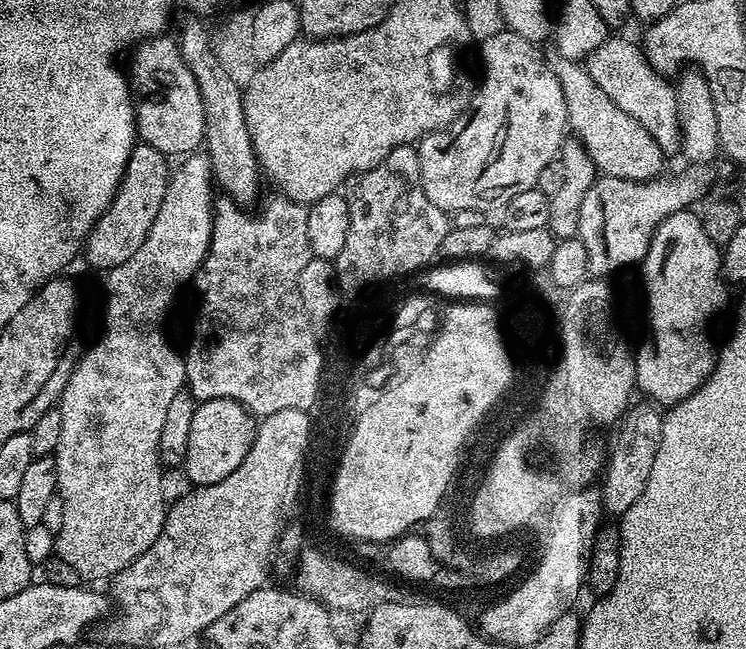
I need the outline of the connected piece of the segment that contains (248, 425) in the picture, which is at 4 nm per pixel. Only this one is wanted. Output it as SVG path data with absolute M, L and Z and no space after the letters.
M230 398L199 401L194 410L194 422L190 422L190 442L182 469L183 475L188 475L189 485L222 482L222 478L234 474L234 470L242 466L242 458L250 454L257 427L257 417Z

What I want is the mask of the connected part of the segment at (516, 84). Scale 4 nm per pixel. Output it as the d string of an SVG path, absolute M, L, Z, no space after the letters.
M507 30L494 34L494 38L479 41L478 60L482 65L482 79L472 98L470 115L455 129L456 133L452 130L428 132L415 145L422 166L422 190L426 190L426 198L430 198L430 202L443 212L454 214L458 210L487 209L488 203L500 195L510 197L522 190L535 188L541 183L544 167L559 157L566 143L564 132L569 131L566 98L545 53L536 48L539 47L533 41L522 38L522 34Z

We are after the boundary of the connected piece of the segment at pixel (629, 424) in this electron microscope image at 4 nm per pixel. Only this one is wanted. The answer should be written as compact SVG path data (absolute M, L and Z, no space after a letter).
M637 403L619 425L620 433L616 436L616 445L613 446L612 457L608 460L608 473L604 476L603 511L608 514L613 512L613 517L616 518L630 510L630 506L638 502L642 490L646 490L646 482L650 478L650 470L654 470L654 458L658 458L658 446L662 442L664 416L661 409L651 403L643 403Z

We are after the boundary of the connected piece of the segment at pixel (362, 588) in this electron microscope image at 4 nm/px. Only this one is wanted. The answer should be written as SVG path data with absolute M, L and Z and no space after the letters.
M305 546L294 564L294 569L296 569L297 584L295 587L303 595L319 600L325 608L335 610L337 613L340 611L364 614L380 604L404 602L409 599L406 589L399 588L398 585L391 584L390 581L383 580L382 577L375 576L374 573L367 572L356 564L347 564L346 561L339 560L338 557L331 556L320 548Z

